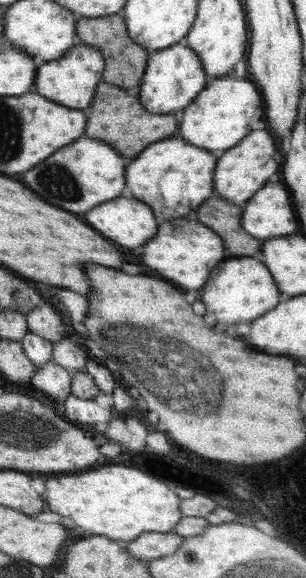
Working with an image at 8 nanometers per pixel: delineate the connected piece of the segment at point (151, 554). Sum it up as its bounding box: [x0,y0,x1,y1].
[126,533,183,561]

